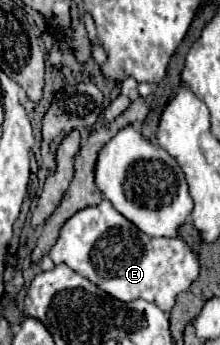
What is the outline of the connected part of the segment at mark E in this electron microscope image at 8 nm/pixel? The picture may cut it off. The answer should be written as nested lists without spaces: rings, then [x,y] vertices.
[[[109,200],[83,208],[61,228],[57,244],[49,252],[55,264],[67,264],[85,276],[109,296],[131,302],[137,298],[151,300],[163,312],[171,312],[177,294],[185,292],[199,276],[199,258],[181,238],[139,236],[139,228],[119,214]]]

